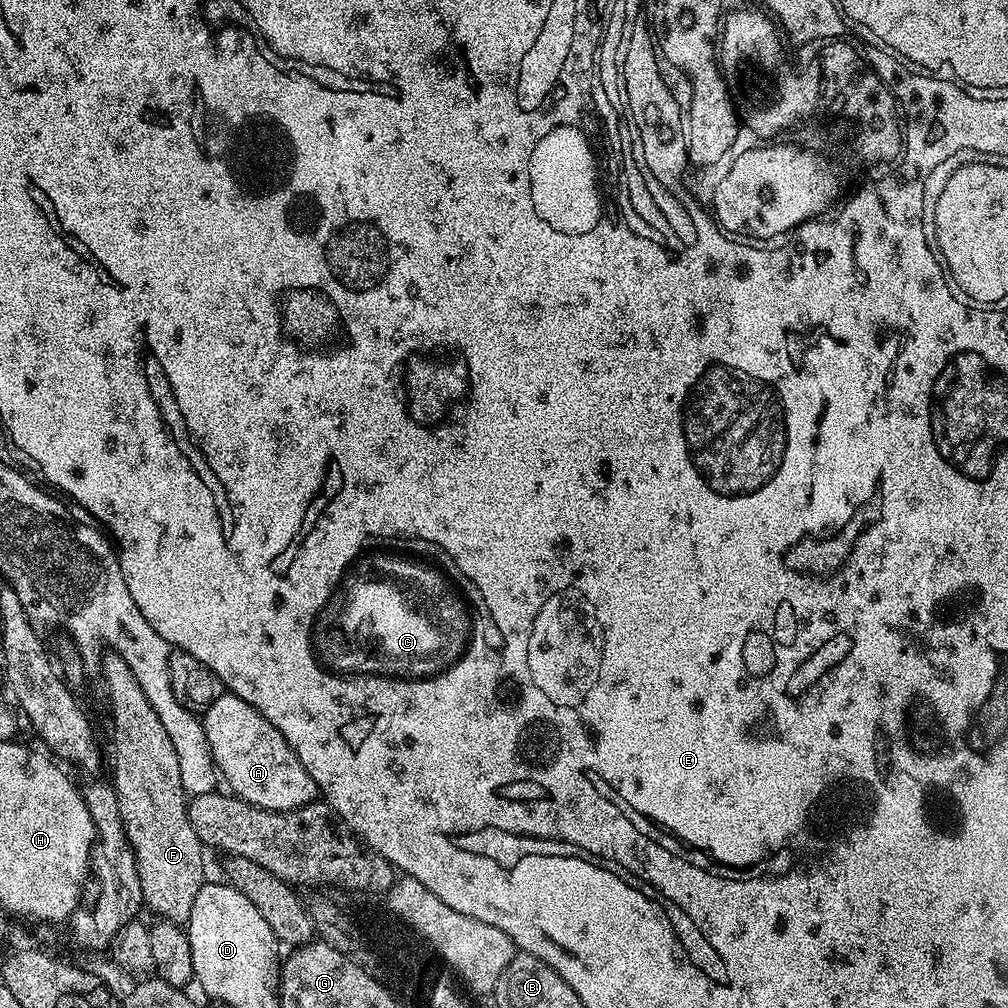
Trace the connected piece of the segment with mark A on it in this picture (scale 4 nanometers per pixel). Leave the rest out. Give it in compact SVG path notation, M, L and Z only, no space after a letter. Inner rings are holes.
M231 694L219 696L202 714L202 723L206 742L210 742L212 762L217 773L229 784L231 795L238 796L248 804L265 808L271 812L294 812L296 809L313 803L317 799L318 789L314 778L306 774L302 762L290 750L290 746L282 738L282 734L250 702Z

